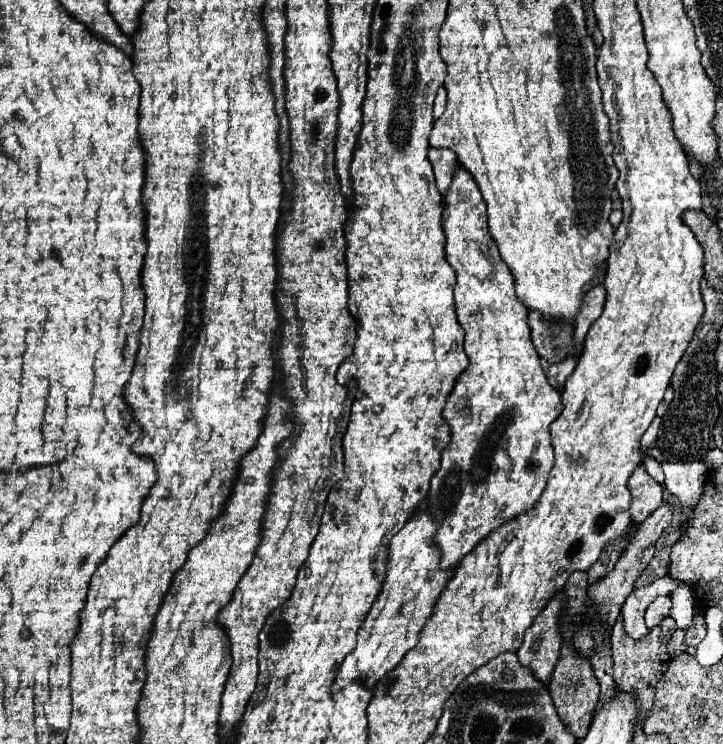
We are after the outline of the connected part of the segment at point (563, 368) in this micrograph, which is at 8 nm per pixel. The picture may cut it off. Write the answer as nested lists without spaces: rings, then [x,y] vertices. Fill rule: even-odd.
[[[568,355],[562,363],[550,365],[548,371],[546,371],[548,383],[550,383],[554,389],[562,389],[566,377],[568,377],[568,375],[574,371],[574,367],[576,367],[576,361],[578,361],[578,356]]]

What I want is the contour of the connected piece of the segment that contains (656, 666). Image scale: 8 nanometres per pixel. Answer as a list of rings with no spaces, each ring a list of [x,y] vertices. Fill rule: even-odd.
[[[622,613],[618,616],[616,625],[612,627],[610,647],[612,647],[612,659],[614,659],[614,681],[616,681],[616,671],[620,671],[620,675],[618,675],[620,687],[626,687],[626,691],[634,691],[638,695],[638,703],[642,703],[644,715],[650,713],[650,707],[654,705],[656,685],[658,685],[660,677],[666,673],[666,667],[670,663],[670,653],[668,653],[666,645],[674,631],[676,631],[674,619],[664,617],[662,623],[656,625],[654,629],[650,629],[646,637],[632,639],[622,631]]]

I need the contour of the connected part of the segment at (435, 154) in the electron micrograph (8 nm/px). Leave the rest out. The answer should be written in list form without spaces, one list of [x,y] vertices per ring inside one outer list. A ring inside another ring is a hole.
[[[430,149],[428,159],[430,159],[432,167],[434,167],[436,187],[438,187],[438,191],[442,195],[446,195],[446,191],[448,191],[448,187],[452,183],[454,171],[458,169],[458,157],[450,149]]]

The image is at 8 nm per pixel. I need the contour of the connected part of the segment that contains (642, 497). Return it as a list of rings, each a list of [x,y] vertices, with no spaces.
[[[642,465],[628,479],[628,489],[632,493],[630,515],[634,523],[642,523],[654,509],[660,507],[664,489],[650,475],[646,475]]]

